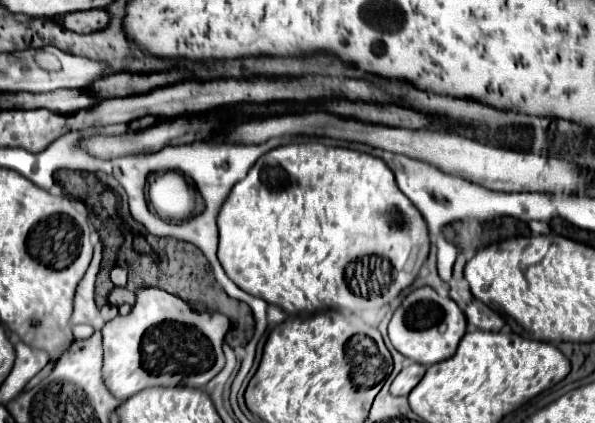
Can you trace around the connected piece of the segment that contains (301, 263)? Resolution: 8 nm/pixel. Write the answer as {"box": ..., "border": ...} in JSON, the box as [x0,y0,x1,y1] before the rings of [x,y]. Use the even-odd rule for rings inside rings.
{"box":[217,143,429,313],"border":[[[293,143],[265,153],[225,199],[217,227],[217,257],[227,277],[243,291],[281,307],[285,313],[351,305],[343,269],[365,255],[379,255],[391,261],[391,293],[397,295],[413,283],[429,253],[425,219],[399,191],[391,169],[373,155],[323,143]]]}

